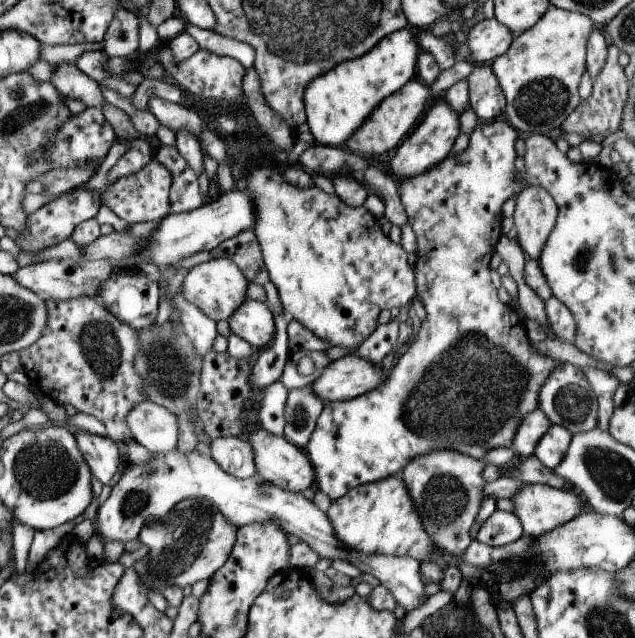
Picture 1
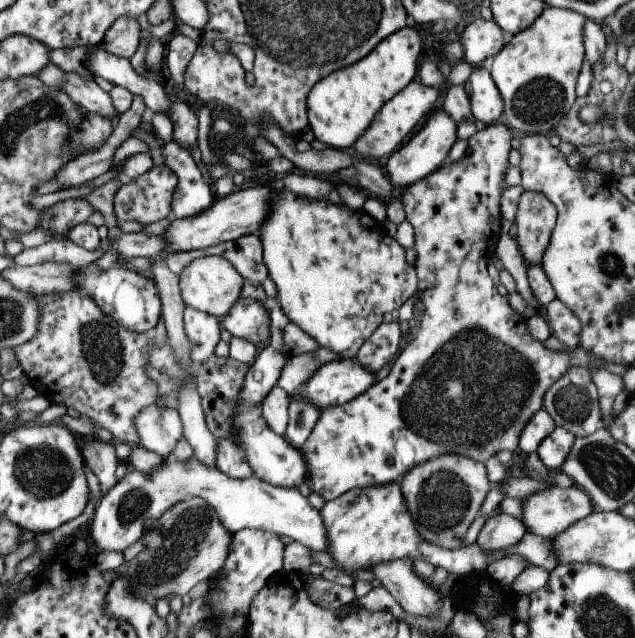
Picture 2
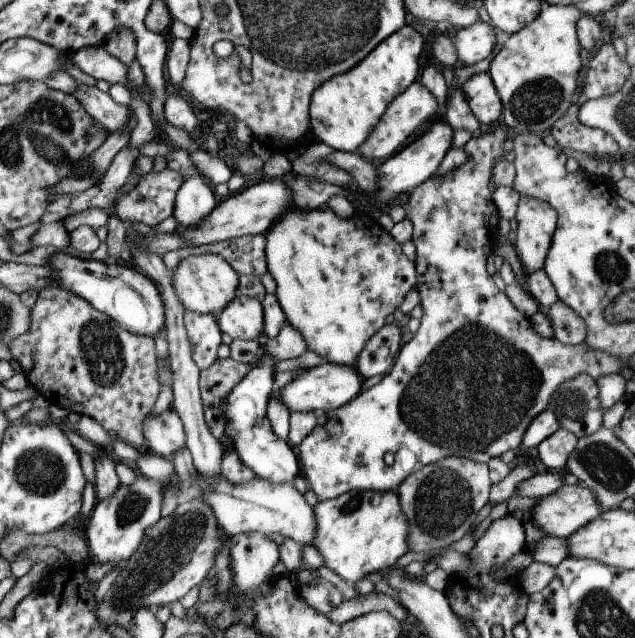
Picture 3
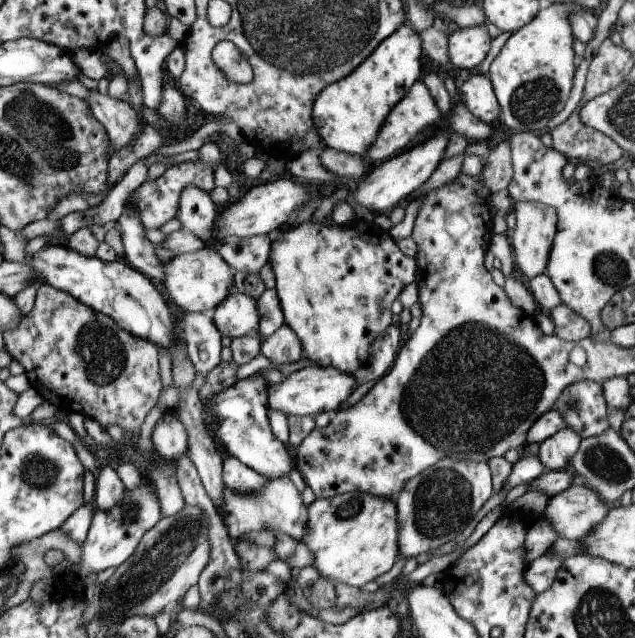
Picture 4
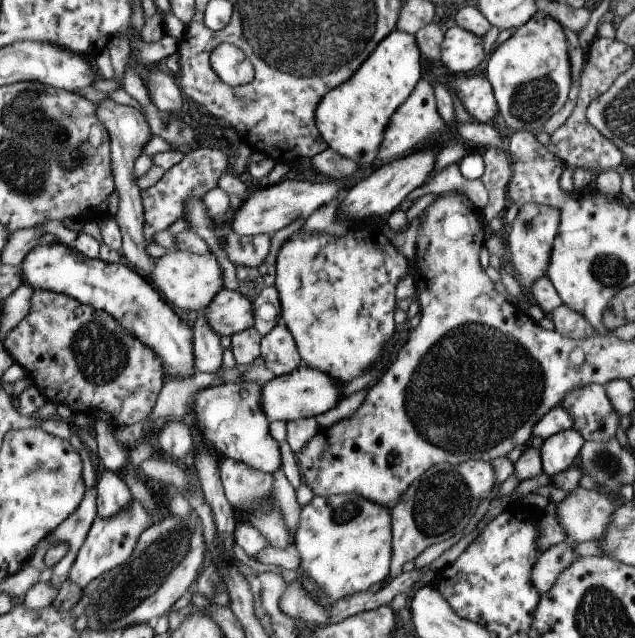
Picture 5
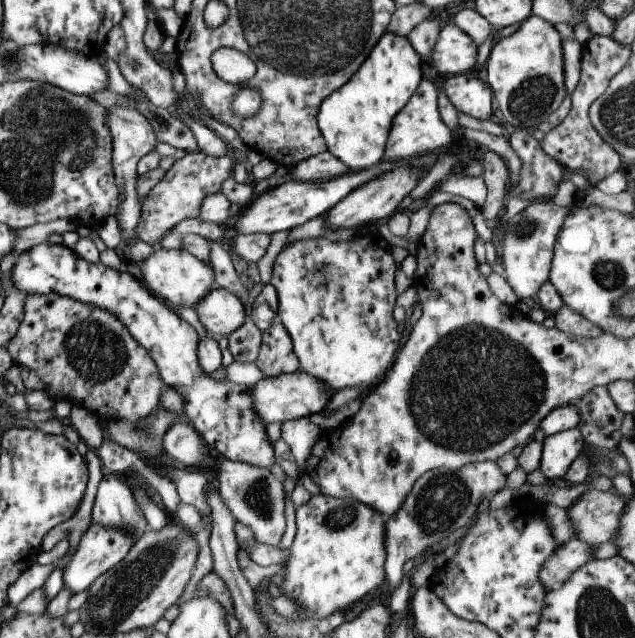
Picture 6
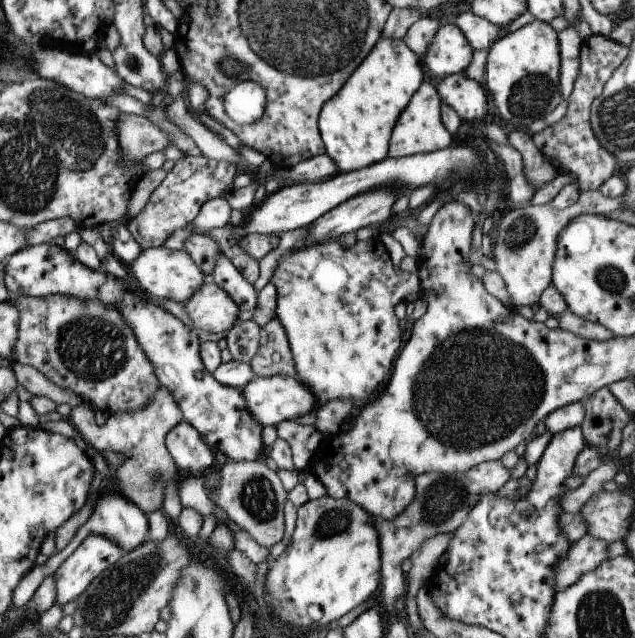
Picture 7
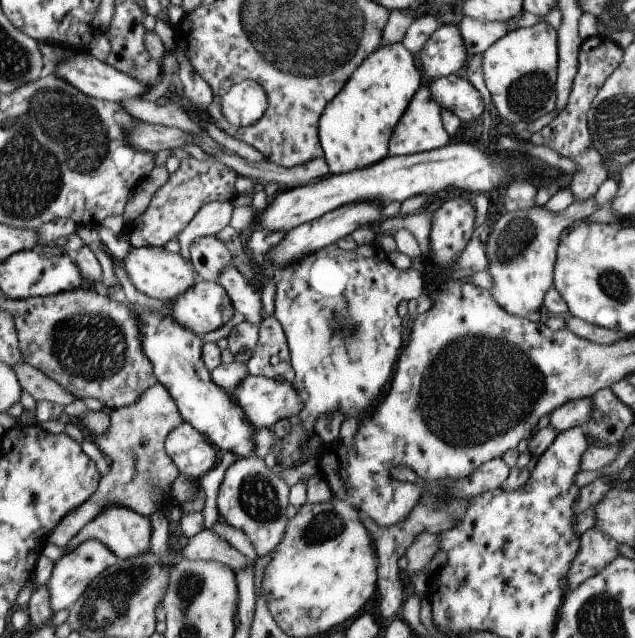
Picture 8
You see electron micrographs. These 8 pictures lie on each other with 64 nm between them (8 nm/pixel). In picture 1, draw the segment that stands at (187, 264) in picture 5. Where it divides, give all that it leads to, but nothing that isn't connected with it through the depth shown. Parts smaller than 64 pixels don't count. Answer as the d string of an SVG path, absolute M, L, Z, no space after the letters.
M229 258L208 260L200 266L191 267L181 288L185 297L195 304L206 316L215 321L229 320L235 311L248 299L246 289L249 280L245 274L236 266L236 263Z

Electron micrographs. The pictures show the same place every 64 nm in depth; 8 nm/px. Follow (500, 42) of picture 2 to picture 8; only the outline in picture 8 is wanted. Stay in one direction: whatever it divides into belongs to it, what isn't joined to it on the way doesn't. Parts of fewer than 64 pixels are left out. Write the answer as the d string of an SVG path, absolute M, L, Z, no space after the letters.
M441 25L428 38L420 50L420 68L428 78L442 78L450 74L461 74L468 54L458 26Z

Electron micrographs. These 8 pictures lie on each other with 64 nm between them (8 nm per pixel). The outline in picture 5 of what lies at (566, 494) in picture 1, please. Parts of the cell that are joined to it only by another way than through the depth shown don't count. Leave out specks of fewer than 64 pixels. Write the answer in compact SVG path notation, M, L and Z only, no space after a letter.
M579 484L555 505L559 524L564 528L567 540L574 543L599 542L610 515L616 510L606 493L599 489L584 489Z

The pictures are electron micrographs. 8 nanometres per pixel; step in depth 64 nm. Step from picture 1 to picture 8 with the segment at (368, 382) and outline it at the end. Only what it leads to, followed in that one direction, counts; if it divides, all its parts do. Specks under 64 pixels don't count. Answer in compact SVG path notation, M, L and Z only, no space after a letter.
M248 376L244 378L232 392L228 391L230 398L243 408L252 426L259 431L263 428L270 428L279 420L290 419L292 416L298 416L303 409L304 404L300 402L300 396L292 382L282 382L282 380L272 380L271 378Z

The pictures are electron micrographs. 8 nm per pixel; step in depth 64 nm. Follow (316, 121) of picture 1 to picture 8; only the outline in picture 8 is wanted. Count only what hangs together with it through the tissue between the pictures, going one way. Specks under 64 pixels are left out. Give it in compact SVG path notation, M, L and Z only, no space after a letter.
M402 42L383 44L358 66L320 116L318 138L330 174L368 168L389 155L389 140L394 127L422 86L418 67L413 54Z

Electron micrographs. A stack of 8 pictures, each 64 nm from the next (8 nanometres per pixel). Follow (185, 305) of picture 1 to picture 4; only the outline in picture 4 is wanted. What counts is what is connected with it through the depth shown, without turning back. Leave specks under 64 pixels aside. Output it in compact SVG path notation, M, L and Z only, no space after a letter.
M184 313L182 321L188 358L200 374L207 373L222 362L223 335L214 324L213 313Z

